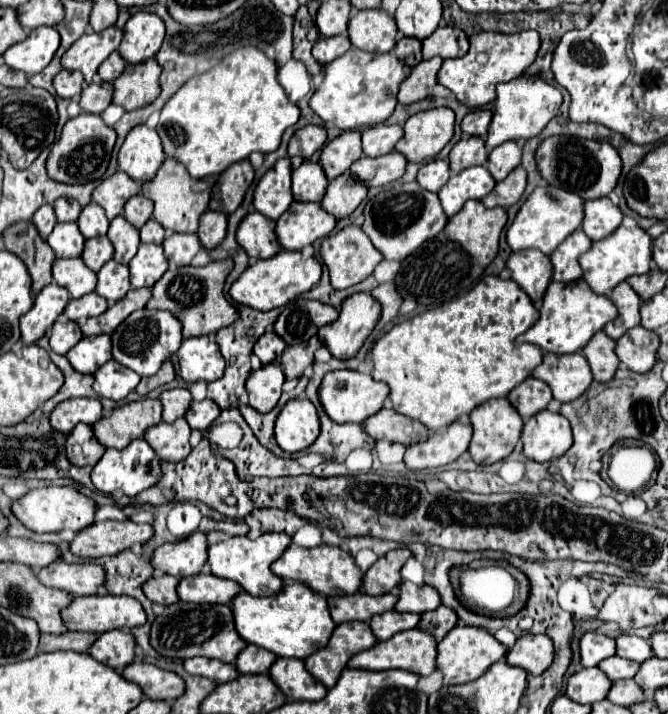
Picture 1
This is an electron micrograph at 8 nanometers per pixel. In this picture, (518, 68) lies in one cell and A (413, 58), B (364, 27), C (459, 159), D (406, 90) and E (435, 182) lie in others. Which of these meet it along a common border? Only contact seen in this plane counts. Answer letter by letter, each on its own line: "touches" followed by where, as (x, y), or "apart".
A: apart
B: apart
C: apart
D: touches (438, 71)
E: apart

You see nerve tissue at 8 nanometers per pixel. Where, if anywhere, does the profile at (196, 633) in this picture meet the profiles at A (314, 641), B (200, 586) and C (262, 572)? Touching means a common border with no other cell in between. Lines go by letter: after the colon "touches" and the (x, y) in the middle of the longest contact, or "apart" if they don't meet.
A: touches (235, 626)
B: touches (204, 602)
C: apart

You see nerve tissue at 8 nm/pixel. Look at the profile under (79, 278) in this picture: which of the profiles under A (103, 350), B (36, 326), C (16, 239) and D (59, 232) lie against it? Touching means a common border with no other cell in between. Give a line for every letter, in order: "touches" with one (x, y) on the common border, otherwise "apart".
A: apart
B: touches (63, 287)
C: touches (51, 269)
D: touches (67, 257)

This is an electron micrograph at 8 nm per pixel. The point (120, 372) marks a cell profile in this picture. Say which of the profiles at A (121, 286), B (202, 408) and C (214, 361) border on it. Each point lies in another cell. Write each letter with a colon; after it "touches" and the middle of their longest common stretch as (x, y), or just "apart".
A: apart
B: apart
C: apart

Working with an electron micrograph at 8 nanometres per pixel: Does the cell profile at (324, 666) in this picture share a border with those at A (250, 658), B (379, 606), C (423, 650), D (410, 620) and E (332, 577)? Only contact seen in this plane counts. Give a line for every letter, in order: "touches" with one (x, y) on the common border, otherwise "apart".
A: apart
B: touches (353, 620)
C: touches (359, 652)
D: touches (372, 631)
E: apart

